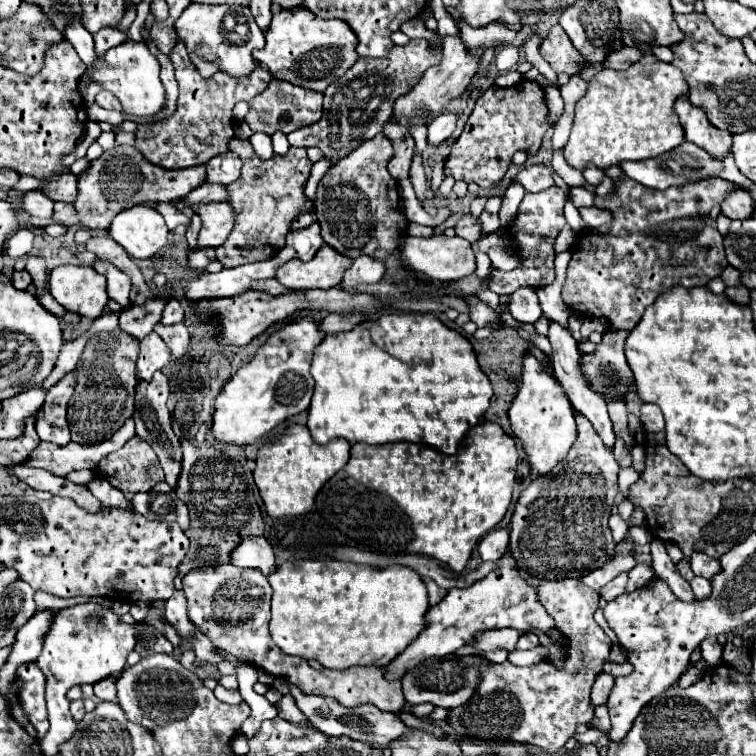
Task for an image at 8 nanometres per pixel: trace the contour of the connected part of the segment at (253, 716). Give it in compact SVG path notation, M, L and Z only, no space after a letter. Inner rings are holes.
M242 684L242 688L246 688L246 690L242 690L240 694L242 694L242 698L244 698L244 702L250 706L250 716L248 716L248 720L242 724L242 734L246 736L246 740L250 740L256 732L258 732L258 728L260 728L260 724L264 722L264 720L268 720L268 718L274 718L278 712L276 712L276 708L274 708L274 704L270 704L264 696L258 696L256 692L252 692L252 686L250 684Z

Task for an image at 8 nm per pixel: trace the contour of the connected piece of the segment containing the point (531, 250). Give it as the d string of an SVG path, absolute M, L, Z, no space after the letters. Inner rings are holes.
M552 186L552 188L544 190L544 192L524 196L524 200L520 202L516 220L506 230L512 236L512 240L518 244L520 254L526 260L524 260L524 264L520 268L516 268L512 272L492 270L492 276L490 276L490 290L492 292L502 296L502 294L516 292L518 286L544 288L544 286L554 282L554 250L552 250L552 242L542 242L542 236L548 236L550 240L554 240L560 234L560 230L566 226L566 218L564 218L564 212L562 212L564 204L566 204L566 194L558 186Z

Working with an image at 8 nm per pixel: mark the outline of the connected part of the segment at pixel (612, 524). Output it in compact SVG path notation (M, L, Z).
M611 514L609 520L608 520L609 528L612 532L612 535L614 537L614 541L618 544L620 543L621 540L625 533L628 530L628 525L618 514Z

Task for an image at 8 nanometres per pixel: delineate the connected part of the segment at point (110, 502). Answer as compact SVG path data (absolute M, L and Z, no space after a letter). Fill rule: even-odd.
M94 480L88 484L88 488L102 502L104 508L120 508L120 510L130 508L130 502L124 498L124 494L106 480Z

